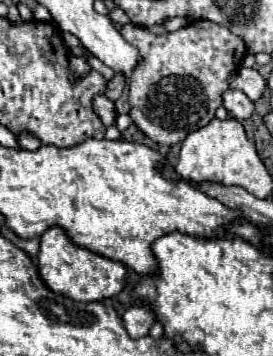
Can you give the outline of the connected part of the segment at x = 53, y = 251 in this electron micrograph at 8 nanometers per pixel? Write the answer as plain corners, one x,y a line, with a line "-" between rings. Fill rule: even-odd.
50,227
40,237
40,253
38,253
38,269
44,283
60,295
66,295
74,301
90,303
104,301
108,297
118,295
126,285
126,267
118,261
106,259
86,247
76,245
62,227

